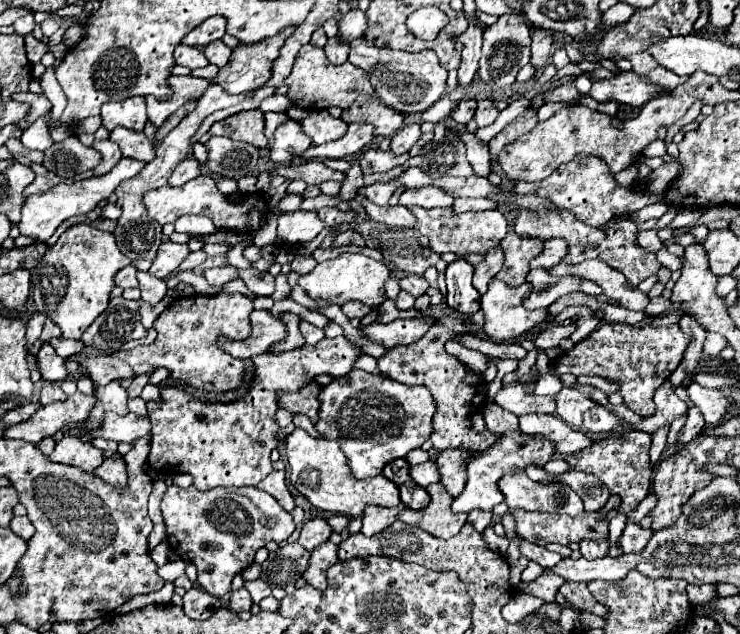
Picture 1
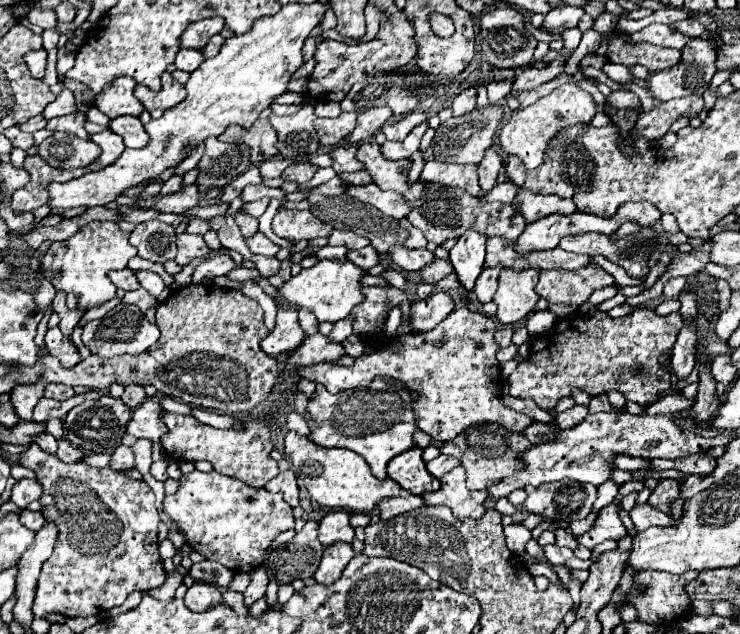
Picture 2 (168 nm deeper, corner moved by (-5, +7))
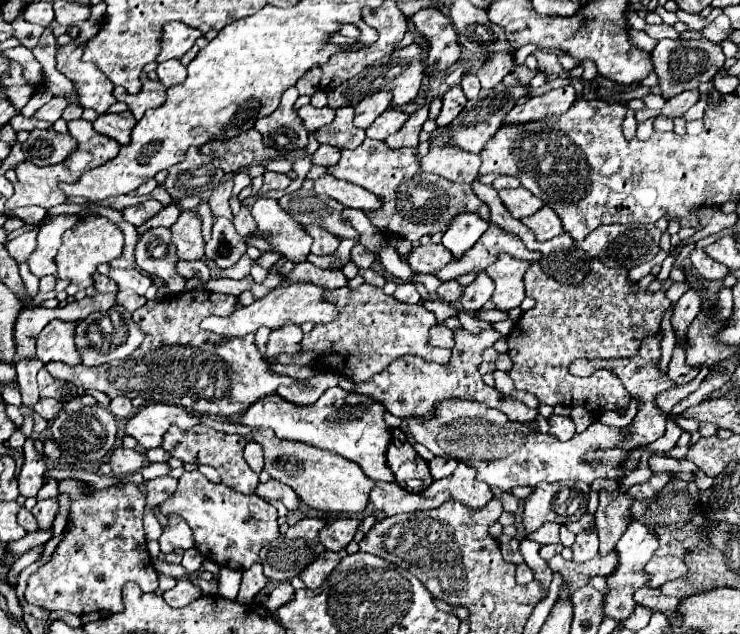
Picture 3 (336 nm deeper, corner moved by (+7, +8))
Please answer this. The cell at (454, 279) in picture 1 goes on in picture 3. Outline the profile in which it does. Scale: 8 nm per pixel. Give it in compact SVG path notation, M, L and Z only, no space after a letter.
M458 215L448 231L442 237L442 245L454 255L454 259L460 259L488 229L488 223L482 219L476 219L476 215Z

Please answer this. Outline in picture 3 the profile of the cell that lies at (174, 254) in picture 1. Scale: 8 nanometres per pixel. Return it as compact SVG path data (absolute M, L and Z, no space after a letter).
M182 211L178 221L170 227L172 243L176 245L178 259L196 261L204 255L204 239L200 233L202 221L192 211Z

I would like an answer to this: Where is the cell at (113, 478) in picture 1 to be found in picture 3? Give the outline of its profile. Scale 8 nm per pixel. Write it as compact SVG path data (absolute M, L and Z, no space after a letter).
M114 449L110 455L110 465L114 475L130 475L134 471L138 471L140 467L144 467L146 459L142 453L134 451L134 449Z

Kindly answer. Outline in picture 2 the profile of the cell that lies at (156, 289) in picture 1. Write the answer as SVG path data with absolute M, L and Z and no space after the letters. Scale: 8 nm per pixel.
M138 270L138 272L136 272L136 278L138 278L140 286L142 286L142 288L146 288L146 290L148 290L148 294L150 294L150 296L154 296L154 298L156 298L164 288L166 288L164 280L162 280L158 274L150 272L150 270Z

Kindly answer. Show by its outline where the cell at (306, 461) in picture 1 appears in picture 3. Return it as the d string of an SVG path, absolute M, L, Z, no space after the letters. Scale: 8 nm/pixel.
M258 431L254 437L264 449L264 459L266 459L266 469L270 471L270 477L280 479L288 487L296 491L296 495L310 505L312 509L318 511L332 511L332 513L360 513L364 511L368 503L370 491L376 487L376 481L368 479L356 463L324 449L316 449L312 445L296 443L296 441L284 441L274 435L274 431Z

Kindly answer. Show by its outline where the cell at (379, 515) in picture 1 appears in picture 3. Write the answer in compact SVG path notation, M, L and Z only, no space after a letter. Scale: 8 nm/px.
M378 483L376 489L370 493L370 501L384 515L396 515L396 513L436 509L444 501L448 501L448 495L440 493L434 499L424 499L420 493L408 493L400 489L398 483Z

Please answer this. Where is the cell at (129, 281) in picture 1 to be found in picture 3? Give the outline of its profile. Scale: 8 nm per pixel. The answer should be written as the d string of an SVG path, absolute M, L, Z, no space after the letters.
M96 273L94 275L94 287L96 287L96 291L100 291L100 293L116 293L118 291L118 285L110 279L110 277L106 277L106 275L100 275L100 273Z

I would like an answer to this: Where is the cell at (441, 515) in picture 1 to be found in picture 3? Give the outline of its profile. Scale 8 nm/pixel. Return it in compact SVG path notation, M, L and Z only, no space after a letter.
M458 463L456 471L446 479L436 479L422 495L432 499L438 491L448 491L454 501L460 501L466 507L472 507L474 511L484 507L490 499L490 487L486 483L480 483L472 475L472 467L466 463Z

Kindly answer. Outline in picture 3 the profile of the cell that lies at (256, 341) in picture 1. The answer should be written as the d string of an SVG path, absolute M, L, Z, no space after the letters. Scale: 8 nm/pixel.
M284 323L278 329L270 331L270 339L266 345L266 357L272 359L280 353L296 353L302 349L302 329L292 323Z

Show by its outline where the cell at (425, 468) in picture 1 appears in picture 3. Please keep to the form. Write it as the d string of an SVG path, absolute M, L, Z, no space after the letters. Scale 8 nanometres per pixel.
M434 457L428 467L430 467L430 473L434 479L442 479L442 477L448 477L452 475L452 471L456 469L458 461L452 459L452 457Z

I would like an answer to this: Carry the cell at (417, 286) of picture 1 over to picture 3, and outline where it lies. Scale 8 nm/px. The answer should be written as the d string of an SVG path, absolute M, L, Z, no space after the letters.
M442 243L420 245L412 249L412 253L408 255L408 265L416 273L436 273L450 261L452 261L452 253Z

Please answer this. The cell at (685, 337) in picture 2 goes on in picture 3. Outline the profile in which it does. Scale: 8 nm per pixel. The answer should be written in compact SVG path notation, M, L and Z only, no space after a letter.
M688 289L676 303L674 303L674 311L672 311L672 327L676 333L676 343L684 343L686 341L686 331L690 327L690 323L694 321L694 317L700 313L700 297L696 291Z

